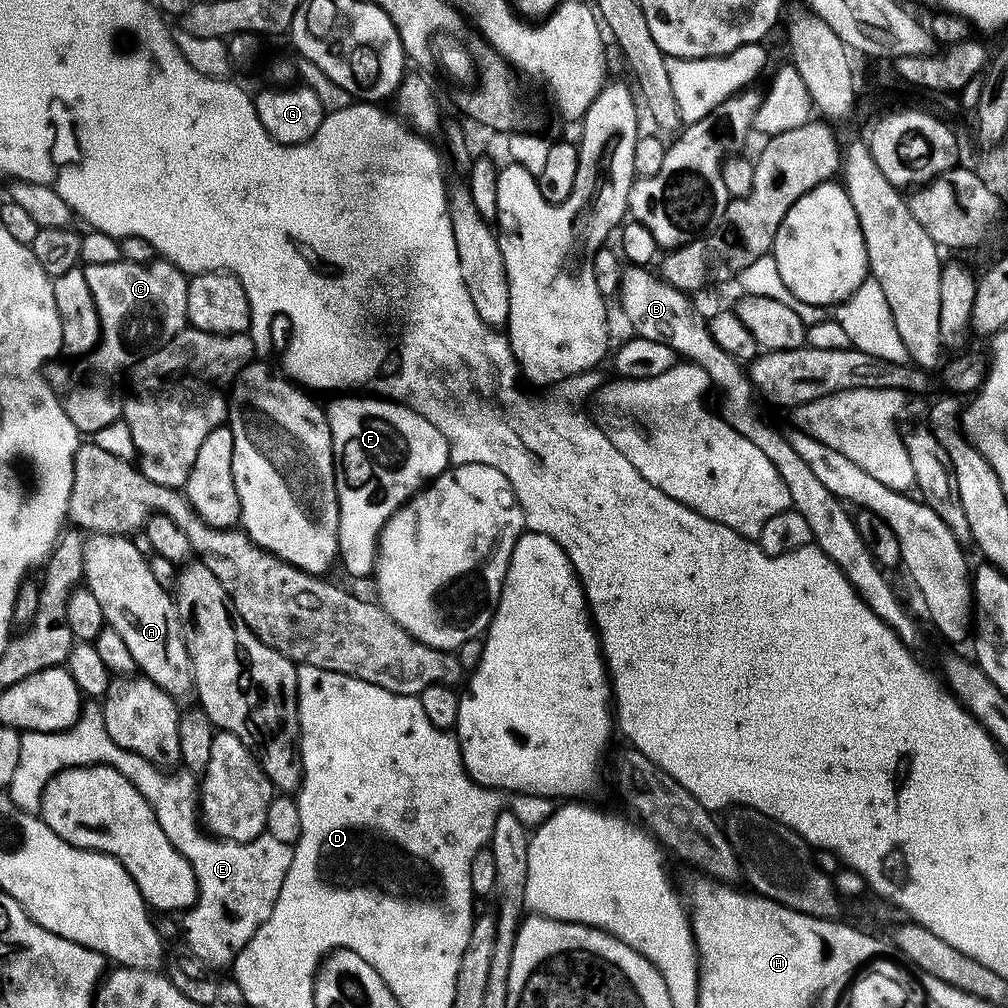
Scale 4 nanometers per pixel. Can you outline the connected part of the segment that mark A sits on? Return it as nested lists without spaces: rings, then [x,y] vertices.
[[[101,532],[84,541],[83,583],[98,598],[107,627],[122,634],[137,669],[153,680],[166,694],[181,698],[193,691],[192,663],[180,629],[180,616],[169,589],[158,586],[150,574],[148,558],[138,554],[128,536],[111,536]]]

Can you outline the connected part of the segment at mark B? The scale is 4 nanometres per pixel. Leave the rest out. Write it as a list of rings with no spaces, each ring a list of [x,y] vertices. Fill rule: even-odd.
[[[629,265],[623,269],[618,301],[625,318],[632,323],[635,335],[670,346],[680,358],[691,362],[697,368],[706,370],[709,381],[720,387],[729,404],[740,416],[752,416],[756,412],[758,392],[753,387],[745,365],[714,342],[708,328],[708,320],[694,306],[687,293],[667,284],[643,265]]]

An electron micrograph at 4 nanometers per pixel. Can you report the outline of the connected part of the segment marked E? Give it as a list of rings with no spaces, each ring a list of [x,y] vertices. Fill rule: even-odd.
[[[102,730],[96,732],[24,732],[18,770],[6,791],[22,811],[39,813],[46,782],[67,768],[87,768],[90,764],[108,764],[122,774],[150,802],[162,826],[162,834],[170,838],[170,846],[190,862],[196,879],[196,902],[182,916],[182,936],[188,939],[187,951],[194,953],[209,970],[227,969],[237,954],[254,938],[258,926],[270,918],[274,902],[282,890],[282,882],[290,870],[293,845],[278,842],[267,834],[245,844],[221,840],[202,827],[198,807],[198,780],[187,770],[161,770],[133,752],[115,744]]]

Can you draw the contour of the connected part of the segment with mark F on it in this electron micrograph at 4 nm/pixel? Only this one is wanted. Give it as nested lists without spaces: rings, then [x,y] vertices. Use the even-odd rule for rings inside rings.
[[[360,394],[341,396],[332,408],[330,404],[328,412],[340,507],[338,560],[350,575],[371,577],[380,532],[406,501],[449,467],[448,440],[424,415],[403,402],[391,398],[363,400]]]

